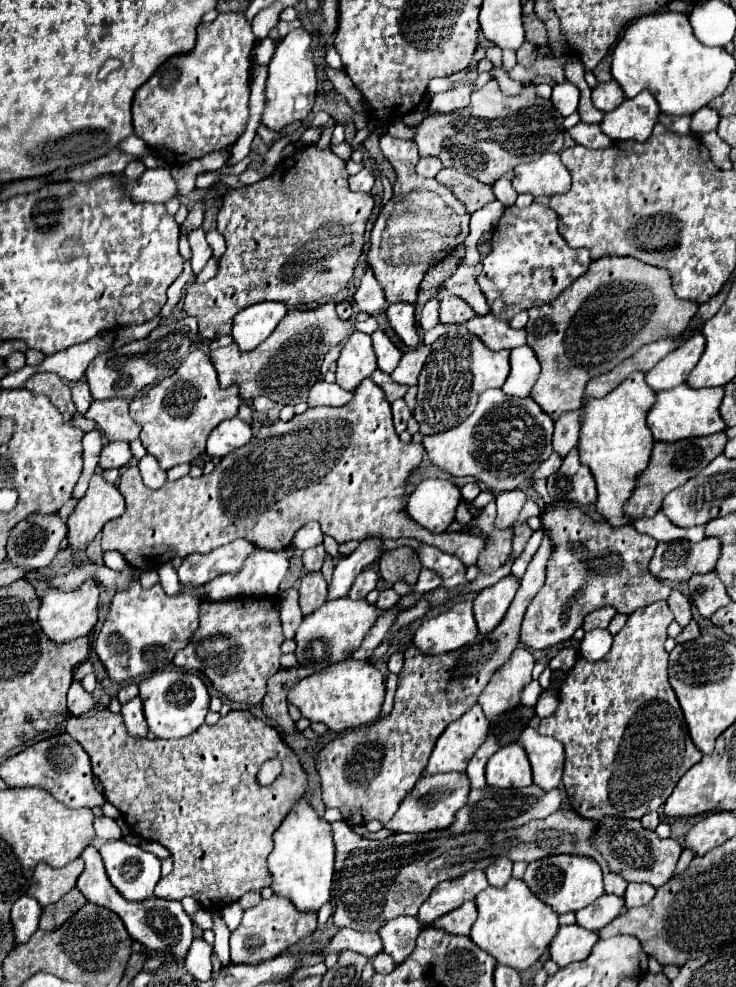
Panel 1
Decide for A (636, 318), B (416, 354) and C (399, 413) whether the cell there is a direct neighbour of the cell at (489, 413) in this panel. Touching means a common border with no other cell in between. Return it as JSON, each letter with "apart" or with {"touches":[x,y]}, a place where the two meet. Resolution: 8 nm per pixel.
{"A":{"touches":[542,408]},"B":"apart","C":"apart"}

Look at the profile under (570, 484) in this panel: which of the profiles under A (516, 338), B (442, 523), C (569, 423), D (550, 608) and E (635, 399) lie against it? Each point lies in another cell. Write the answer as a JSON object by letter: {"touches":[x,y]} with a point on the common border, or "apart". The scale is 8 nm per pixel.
{"A":"apart","B":"apart","C":{"touches":[568,452]},"D":{"touches":[571,503]},"E":{"touches":[590,471]}}

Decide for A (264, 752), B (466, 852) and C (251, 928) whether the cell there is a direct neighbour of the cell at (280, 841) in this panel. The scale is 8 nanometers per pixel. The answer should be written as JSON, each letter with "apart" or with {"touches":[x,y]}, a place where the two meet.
{"A":{"touches":[273,841]},"B":{"touches":[334,852]},"C":{"touches":[294,904]}}

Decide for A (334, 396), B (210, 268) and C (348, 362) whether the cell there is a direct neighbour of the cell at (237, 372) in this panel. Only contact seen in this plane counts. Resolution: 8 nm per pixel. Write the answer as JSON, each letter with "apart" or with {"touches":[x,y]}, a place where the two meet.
{"A":{"touches":[310,389]},"B":"apart","C":{"touches":[348,336]}}

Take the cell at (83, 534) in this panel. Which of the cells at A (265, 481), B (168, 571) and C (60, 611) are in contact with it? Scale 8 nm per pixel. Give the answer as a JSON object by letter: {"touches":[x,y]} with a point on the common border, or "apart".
{"A":{"touches":[121,513]},"B":"apart","C":"apart"}

